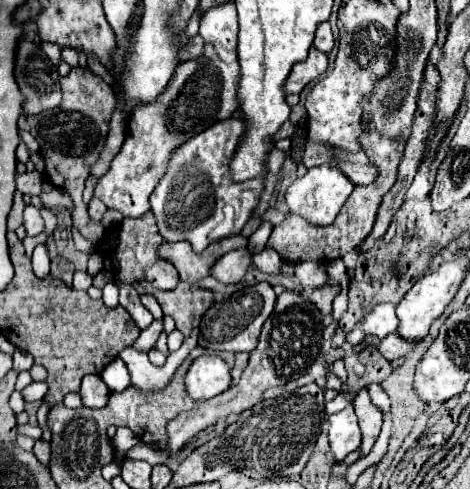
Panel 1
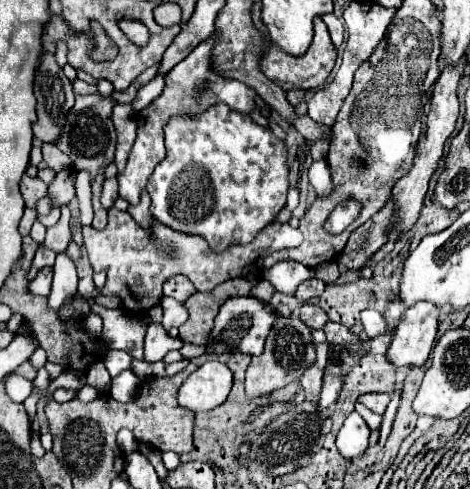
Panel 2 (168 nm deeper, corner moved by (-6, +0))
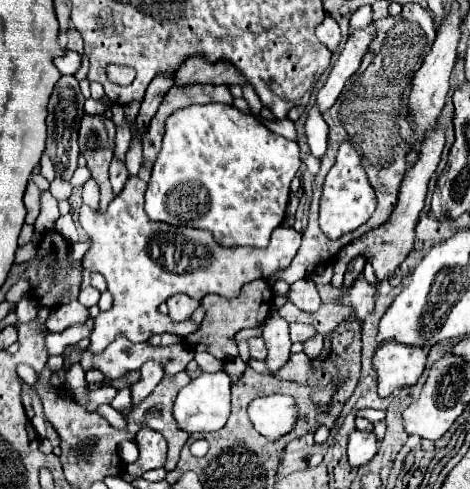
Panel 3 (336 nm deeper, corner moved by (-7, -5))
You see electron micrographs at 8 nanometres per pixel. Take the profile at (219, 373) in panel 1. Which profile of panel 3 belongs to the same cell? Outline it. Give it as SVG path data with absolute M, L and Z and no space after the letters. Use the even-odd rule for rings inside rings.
M223 371L217 373L199 373L187 387L183 387L175 399L173 417L177 425L185 433L211 433L225 427L229 419L229 399L231 399L231 379L229 375L223 375Z

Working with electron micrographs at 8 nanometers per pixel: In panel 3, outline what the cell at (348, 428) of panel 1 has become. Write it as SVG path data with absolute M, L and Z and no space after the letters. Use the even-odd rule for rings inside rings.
M353 431L349 437L349 447L347 447L347 455L349 455L349 463L353 467L361 467L365 463L369 463L377 453L377 437L375 433L363 433L363 431Z

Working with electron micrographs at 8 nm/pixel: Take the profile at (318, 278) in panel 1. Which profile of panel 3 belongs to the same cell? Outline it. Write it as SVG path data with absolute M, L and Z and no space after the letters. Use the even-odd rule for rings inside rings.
M301 279L291 285L291 301L303 311L317 311L321 307L319 293L311 279Z

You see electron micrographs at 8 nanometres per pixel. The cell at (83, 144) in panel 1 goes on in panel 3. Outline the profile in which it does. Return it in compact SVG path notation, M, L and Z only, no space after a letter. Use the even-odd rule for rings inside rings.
M85 115L79 129L79 147L81 155L87 161L87 167L91 171L91 177L101 187L101 211L107 209L111 199L115 197L107 169L113 159L113 147L115 147L115 125L103 115Z

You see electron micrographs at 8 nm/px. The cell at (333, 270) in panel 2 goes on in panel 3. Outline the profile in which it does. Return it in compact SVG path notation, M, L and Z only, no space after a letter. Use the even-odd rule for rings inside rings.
M435 129L435 131L431 131L431 133L427 135L425 145L423 145L421 155L419 155L419 161L407 171L407 175L405 175L405 179L403 179L403 183L401 183L399 199L397 199L397 205L395 205L391 217L389 217L383 225L379 225L379 227L367 231L363 237L351 241L349 245L345 245L345 247L337 253L335 263L333 263L333 269L335 269L335 275L333 275L333 281L331 281L333 287L341 287L341 283L343 283L343 273L345 273L347 263L349 263L353 257L359 257L359 255L363 255L363 257L373 265L377 283L387 281L387 279L391 279L391 277L395 275L397 267L399 267L399 265L407 259L407 255L413 251L413 235L415 235L417 217L419 217L419 213L421 213L421 209L423 209L423 201L425 201L425 195L427 195L427 183L429 183L431 175L435 173L435 169L437 169L437 165L439 165L443 145L445 145L445 135L443 135L441 129Z

